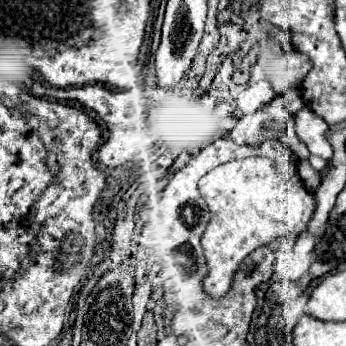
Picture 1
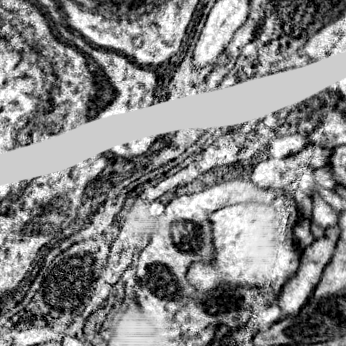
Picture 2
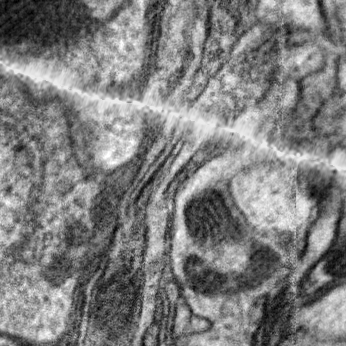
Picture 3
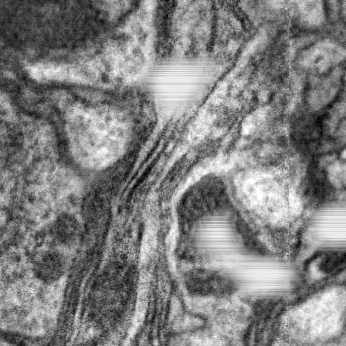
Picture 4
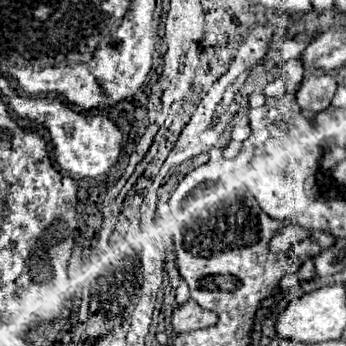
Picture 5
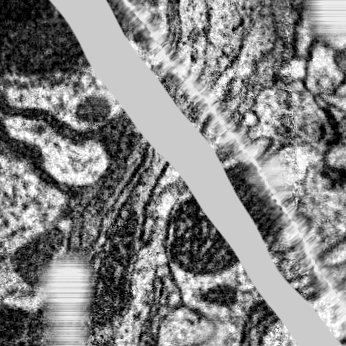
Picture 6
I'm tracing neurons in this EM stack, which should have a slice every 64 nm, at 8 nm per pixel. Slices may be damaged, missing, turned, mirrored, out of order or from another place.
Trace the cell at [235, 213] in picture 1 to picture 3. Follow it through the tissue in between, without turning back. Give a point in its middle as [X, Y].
[271, 198]

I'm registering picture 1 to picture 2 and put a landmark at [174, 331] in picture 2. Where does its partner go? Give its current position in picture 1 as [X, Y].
[220, 310]

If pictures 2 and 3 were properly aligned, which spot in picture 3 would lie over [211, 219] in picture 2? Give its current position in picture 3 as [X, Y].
[218, 191]

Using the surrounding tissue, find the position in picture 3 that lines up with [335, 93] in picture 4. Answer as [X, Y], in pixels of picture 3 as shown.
[328, 90]

